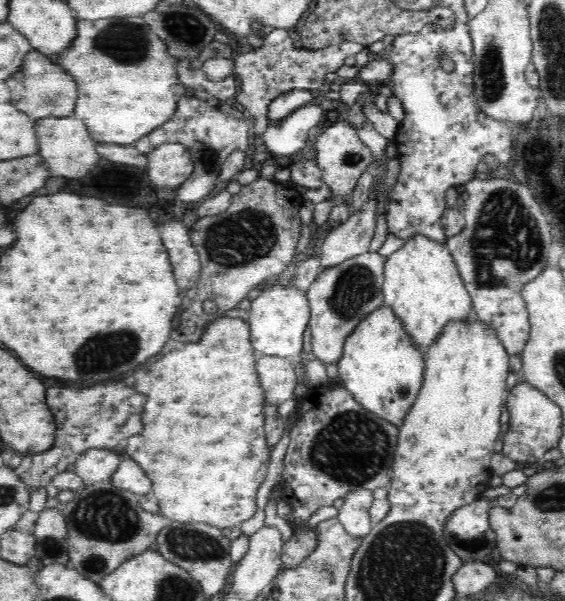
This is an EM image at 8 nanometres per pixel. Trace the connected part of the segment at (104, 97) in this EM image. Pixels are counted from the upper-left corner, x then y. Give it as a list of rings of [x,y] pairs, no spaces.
[[[109,17],[99,21],[77,19],[75,27],[77,37],[71,47],[55,57],[55,64],[65,69],[76,83],[77,97],[71,115],[85,124],[91,139],[132,144],[171,117],[178,97],[184,94],[186,88],[178,80],[174,57],[167,53],[165,42],[145,25],[141,17]]]

